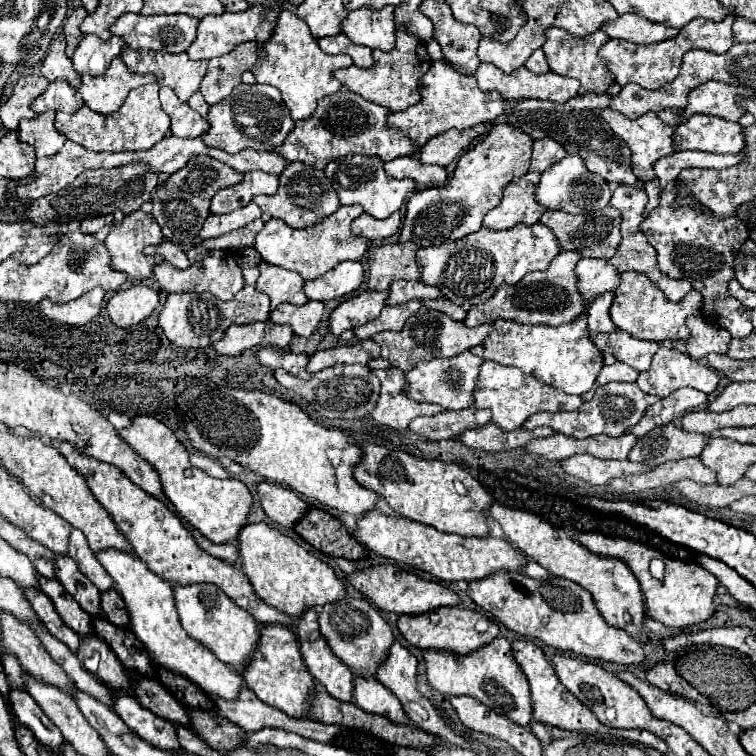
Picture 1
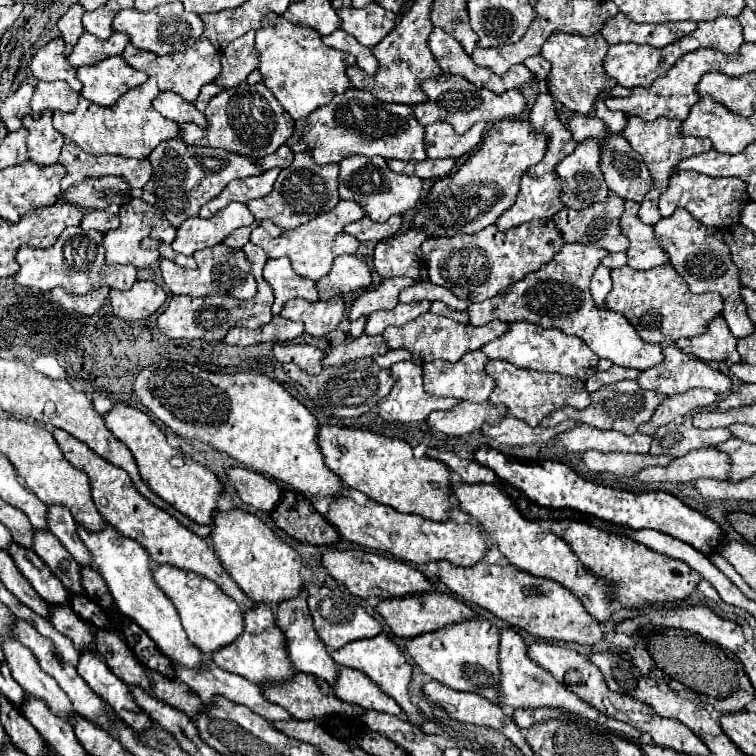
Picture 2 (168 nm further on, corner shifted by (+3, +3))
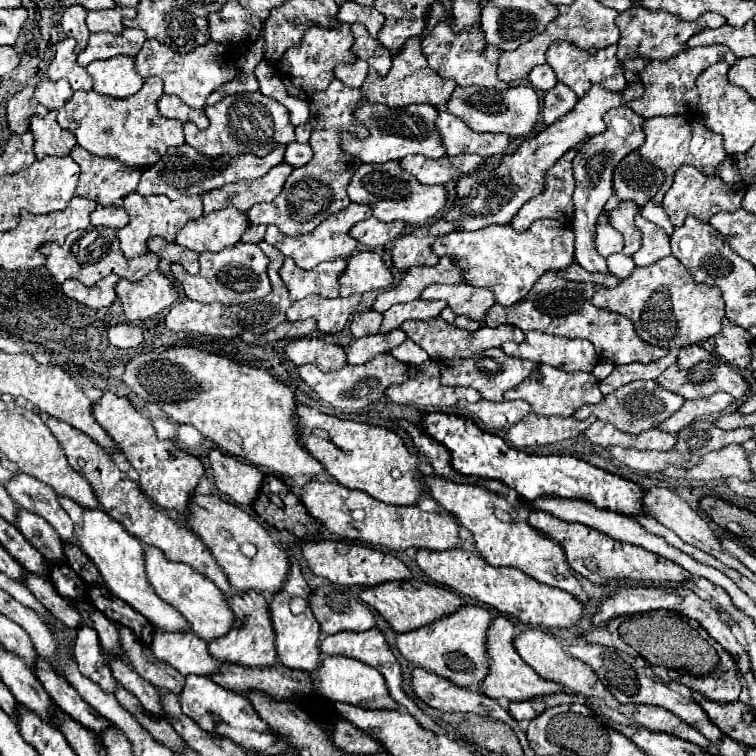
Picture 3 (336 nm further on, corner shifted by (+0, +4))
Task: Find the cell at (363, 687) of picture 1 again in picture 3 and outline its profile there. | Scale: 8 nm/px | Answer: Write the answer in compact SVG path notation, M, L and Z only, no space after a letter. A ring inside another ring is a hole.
M324 656L320 666L310 672L310 680L314 684L314 692L328 698L330 702L348 702L362 708L398 708L398 704L388 694L382 674L368 664L362 664L360 660L350 660L348 656Z

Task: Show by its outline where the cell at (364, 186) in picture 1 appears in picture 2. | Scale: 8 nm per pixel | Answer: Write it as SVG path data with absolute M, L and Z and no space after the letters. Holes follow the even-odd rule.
M355 155L355 157L347 157L343 161L339 161L339 195L341 199L351 199L355 203L359 203L367 217L371 217L377 223L387 221L391 215L401 215L407 209L415 207L421 195L421 187L423 187L423 179L415 177L415 175L397 175L393 171L387 169L387 163L383 157L363 157L363 155Z

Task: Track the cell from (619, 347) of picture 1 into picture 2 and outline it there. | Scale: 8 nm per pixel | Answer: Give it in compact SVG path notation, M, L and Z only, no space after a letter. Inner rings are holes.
M567 243L543 269L529 273L523 281L515 283L511 293L503 293L503 297L493 297L491 301L471 303L469 323L471 325L485 325L493 319L499 321L529 321L539 327L557 327L567 335L575 335L583 339L595 355L601 359L609 359L615 365L629 367L629 369L649 369L657 365L661 355L661 345L645 343L635 327L619 313L601 311L595 307L591 293L589 293L589 279L593 271L599 267L601 259L607 251L595 245L581 245L581 243Z

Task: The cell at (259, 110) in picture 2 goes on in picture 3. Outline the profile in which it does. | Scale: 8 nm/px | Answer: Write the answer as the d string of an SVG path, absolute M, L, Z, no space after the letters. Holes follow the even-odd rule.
M260 92L226 96L218 104L208 106L204 112L210 118L210 126L206 130L200 130L194 124L186 122L184 136L188 146L196 148L206 156L238 156L246 152L256 156L266 156L278 144L294 142L294 126L290 124L286 108Z

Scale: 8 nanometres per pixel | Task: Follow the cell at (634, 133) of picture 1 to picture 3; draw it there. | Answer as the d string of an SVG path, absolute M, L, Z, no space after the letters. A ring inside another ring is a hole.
M676 114L676 116L650 118L650 120L644 122L644 132L646 132L646 142L644 142L644 146L638 152L640 152L642 158L646 158L654 166L658 166L664 172L666 180L664 180L662 188L658 190L658 194L640 210L640 214L646 220L650 220L656 226L660 226L666 232L666 236L672 236L674 226L672 226L672 222L668 220L668 216L666 216L666 212L662 208L662 198L668 192L668 188L672 186L672 180L674 180L676 170L680 166L688 164L688 166L698 168L706 176L716 176L718 164L722 164L722 160L726 160L726 150L722 146L722 136L706 130L706 126L696 116L692 116L692 114L682 114L682 116Z

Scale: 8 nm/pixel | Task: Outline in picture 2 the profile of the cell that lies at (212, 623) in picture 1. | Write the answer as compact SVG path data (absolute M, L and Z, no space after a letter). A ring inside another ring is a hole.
M171 565L155 567L153 577L155 577L157 585L163 589L163 593L173 601L189 641L197 649L201 649L205 655L211 655L211 653L231 645L231 641L235 641L237 637L241 637L241 633L245 629L243 611L237 605L237 601L227 597L213 581L209 581L201 575L189 573L189 571L181 571Z

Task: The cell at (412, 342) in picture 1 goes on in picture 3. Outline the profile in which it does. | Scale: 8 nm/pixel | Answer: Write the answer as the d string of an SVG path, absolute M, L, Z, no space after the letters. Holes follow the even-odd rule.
M432 318L432 320L406 320L402 324L402 330L408 334L410 340L414 340L422 350L426 350L430 354L430 358L434 362L438 360L446 360L446 358L470 358L476 352L482 352L486 348L492 346L502 346L504 342L522 342L526 336L518 326L512 324L502 324L496 328L488 328L488 326L480 326L476 332L466 332L460 330L448 322L444 322L442 318Z

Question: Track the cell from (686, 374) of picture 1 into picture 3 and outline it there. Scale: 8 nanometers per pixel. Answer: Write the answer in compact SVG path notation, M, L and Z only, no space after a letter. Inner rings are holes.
M696 344L680 348L678 362L672 364L670 368L666 368L666 372L662 372L656 378L656 382L666 390L684 396L686 400L712 396L714 392L720 392L720 390L732 394L734 398L742 398L750 390L750 384L742 378L742 374L734 366L726 364L718 354L712 354L712 352L708 352L708 350L704 350L702 346L696 346Z

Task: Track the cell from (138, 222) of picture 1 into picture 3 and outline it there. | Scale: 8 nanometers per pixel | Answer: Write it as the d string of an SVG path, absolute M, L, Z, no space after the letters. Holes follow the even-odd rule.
M132 192L124 198L124 208L130 214L130 222L118 230L120 250L126 258L136 258L148 252L146 240L150 236L162 236L168 242L174 242L178 230L182 230L190 220L202 216L202 196L182 196L180 200L170 200L168 196L140 196L138 192Z

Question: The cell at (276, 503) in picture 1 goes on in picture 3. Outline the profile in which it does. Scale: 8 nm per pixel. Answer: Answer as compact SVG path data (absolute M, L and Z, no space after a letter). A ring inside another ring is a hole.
M212 448L208 452L212 476L216 488L230 496L236 504L250 504L258 496L258 486L264 480L264 474L242 460L236 460L230 454L220 452L218 448Z

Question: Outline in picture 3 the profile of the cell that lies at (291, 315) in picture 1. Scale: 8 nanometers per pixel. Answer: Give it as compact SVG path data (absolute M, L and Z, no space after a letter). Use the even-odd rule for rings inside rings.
M352 294L348 298L322 298L322 296L306 296L304 300L294 302L294 306L288 310L288 320L306 320L306 318L316 318L318 330L334 334L340 332L350 314L356 310L360 304L362 296Z

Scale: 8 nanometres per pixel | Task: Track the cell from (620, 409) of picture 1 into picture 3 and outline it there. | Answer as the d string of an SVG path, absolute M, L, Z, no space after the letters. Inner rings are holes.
M640 380L640 382L630 382L622 388L618 388L616 392L604 396L602 404L596 404L596 406L582 406L574 418L576 420L586 420L588 416L596 416L598 420L604 420L604 422L610 422L614 424L618 430L622 432L628 432L628 434L642 434L650 428L656 428L658 424L662 424L666 418L670 418L680 406L684 404L684 398L658 386L656 382L646 382L646 380Z

